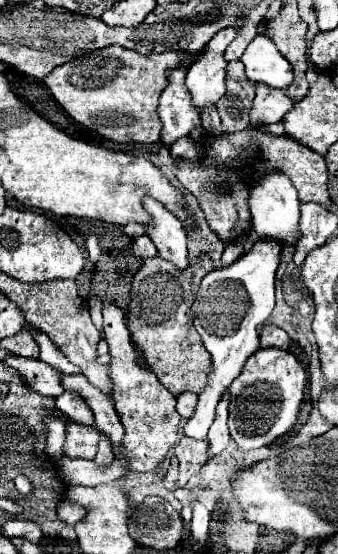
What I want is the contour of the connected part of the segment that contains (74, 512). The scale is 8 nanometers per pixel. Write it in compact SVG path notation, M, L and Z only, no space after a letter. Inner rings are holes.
M62 500L58 504L58 516L62 520L66 520L69 526L74 526L76 522L79 522L86 515L86 510L82 506L70 502L70 500Z

